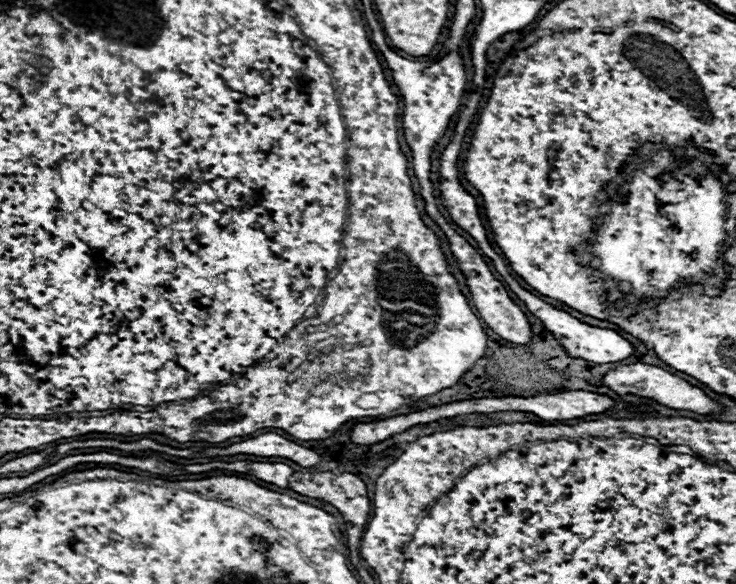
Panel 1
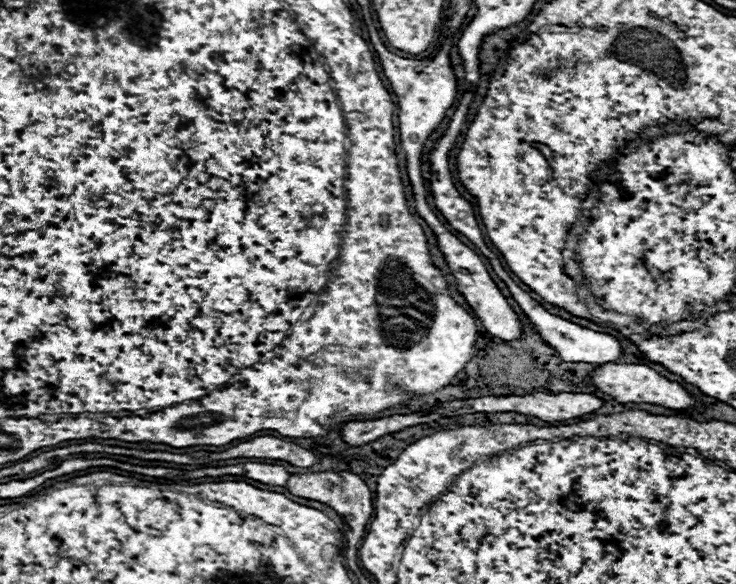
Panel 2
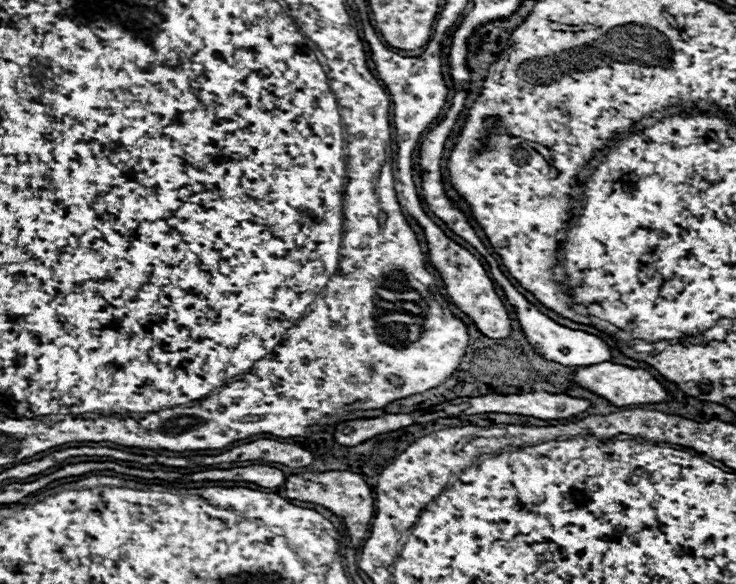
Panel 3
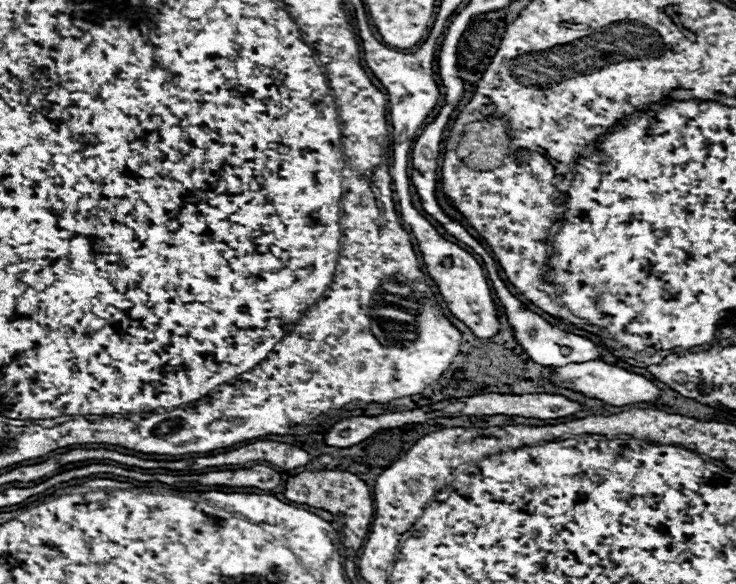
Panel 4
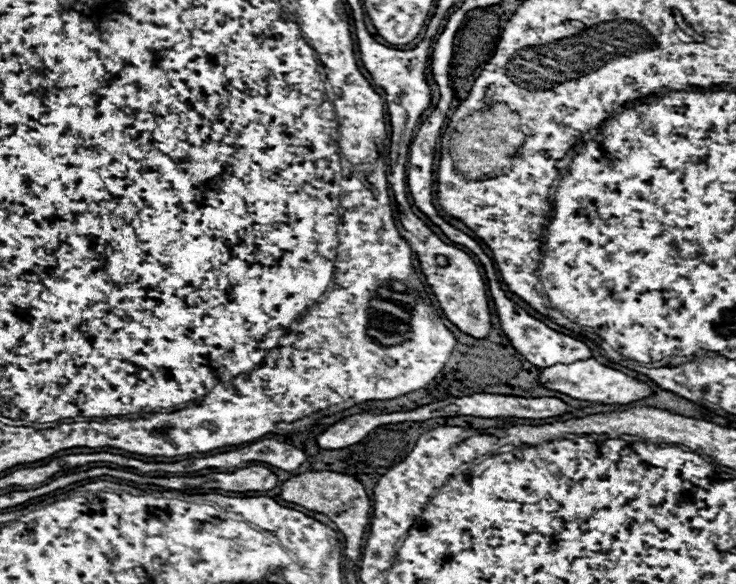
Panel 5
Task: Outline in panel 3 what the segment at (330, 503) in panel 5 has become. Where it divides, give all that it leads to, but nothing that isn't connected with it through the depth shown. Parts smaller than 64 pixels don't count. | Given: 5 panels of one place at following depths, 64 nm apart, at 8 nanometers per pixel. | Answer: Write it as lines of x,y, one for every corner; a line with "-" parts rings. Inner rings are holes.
306,472
306,474
292,474
286,480
286,496
294,500
304,500
304,502
314,502
322,504
328,510
332,510
336,516
346,518
348,526
348,546
358,548
364,542
364,536
368,532
368,524
374,516
374,498
370,492
370,486
354,472

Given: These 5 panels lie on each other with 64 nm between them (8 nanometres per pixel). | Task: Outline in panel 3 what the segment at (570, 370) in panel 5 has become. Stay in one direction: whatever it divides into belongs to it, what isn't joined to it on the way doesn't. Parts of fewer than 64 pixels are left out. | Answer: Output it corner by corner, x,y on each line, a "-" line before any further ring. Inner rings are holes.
602,362
584,366
576,372
576,382
582,388
588,388
596,392
598,396
610,400
616,406
628,406
628,404
658,404
658,402
674,402
674,396
664,388
662,382
658,382
648,370
644,368
630,368
622,364

